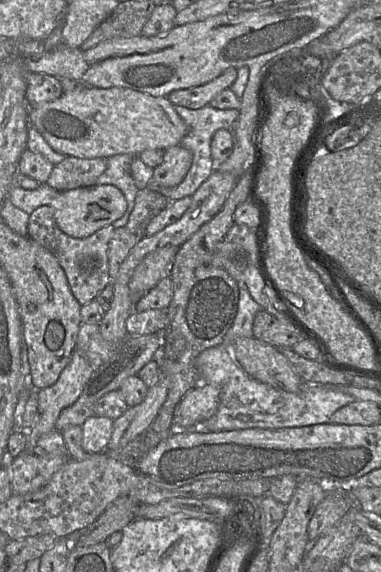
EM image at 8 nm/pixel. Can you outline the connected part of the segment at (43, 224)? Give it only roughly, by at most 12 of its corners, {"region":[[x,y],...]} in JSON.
{"region":[[50,205],[28,237],[50,251],[82,306],[111,283],[114,221],[86,238],[62,232]]}

